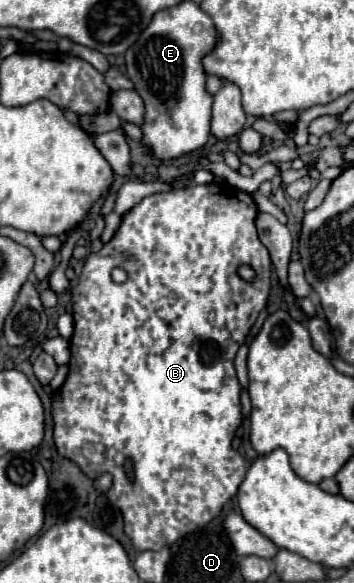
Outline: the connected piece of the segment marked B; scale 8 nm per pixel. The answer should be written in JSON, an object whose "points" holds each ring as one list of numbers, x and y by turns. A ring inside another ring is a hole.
{"points":[[184,185,174,187,172,191,160,191,154,195,144,197,140,203,136,203,128,213,124,213,122,223,114,237,98,251,88,255,82,273,78,277,76,287,70,291,72,301,72,317,74,317,74,335,70,339,70,373,66,383,62,385,60,393,52,399,52,413,56,421,54,429,54,443,62,457,72,459,80,465,80,469,96,477,100,471,110,471,114,475,114,485,106,493,112,505,120,505,118,509,124,515,124,531,132,539,134,547,138,551,160,551,164,545,174,545,180,537,208,525,216,515,220,515,222,505,232,499,244,481,244,475,248,471,248,463,244,457,240,457,238,451,232,449,232,437,240,425,242,417,242,405,240,405,240,385,236,379,234,369,234,355,238,347,244,343,248,331,256,323,260,311,268,303,270,293,270,253,260,243,258,231,256,231,256,215,258,207,252,199,252,195,234,189,230,185],[240,265,250,265,256,271,254,281,244,281,238,275],[114,267,122,267,128,273,128,279,124,283,114,283,110,273],[126,459,132,459,134,463,134,477,128,477,124,471]]}

